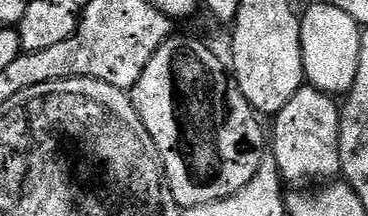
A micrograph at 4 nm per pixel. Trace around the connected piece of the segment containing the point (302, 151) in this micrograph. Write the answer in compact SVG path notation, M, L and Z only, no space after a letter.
M304 85L292 97L292 101L288 101L288 105L284 105L284 109L280 109L278 114L273 116L274 132L268 135L268 151L272 154L272 162L278 166L278 173L282 176L287 184L290 183L306 183L309 179L326 179L322 181L330 181L333 175L339 174L338 166L338 120L340 118L340 107L331 96L317 91L316 88Z

